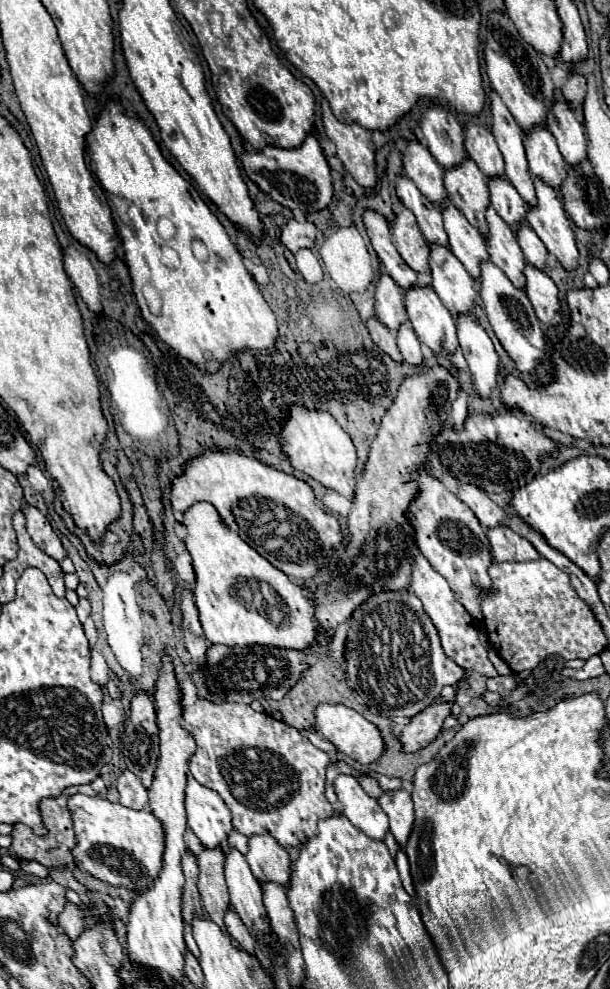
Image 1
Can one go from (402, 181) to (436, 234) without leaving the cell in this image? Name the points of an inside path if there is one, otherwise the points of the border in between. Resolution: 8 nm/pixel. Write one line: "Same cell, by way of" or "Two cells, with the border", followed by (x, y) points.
Same cell, by way of (414, 193), (425, 225)

